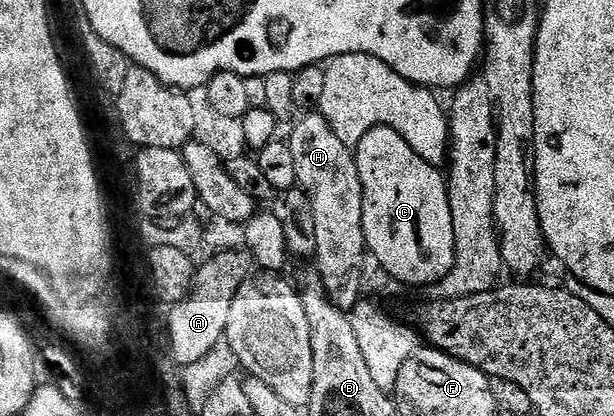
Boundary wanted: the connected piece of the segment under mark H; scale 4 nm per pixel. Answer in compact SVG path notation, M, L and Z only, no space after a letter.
M309 112L300 118L287 143L296 165L297 184L309 196L315 215L315 268L333 304L350 312L362 299L363 266L367 261L360 173L352 149L341 143L322 113Z

